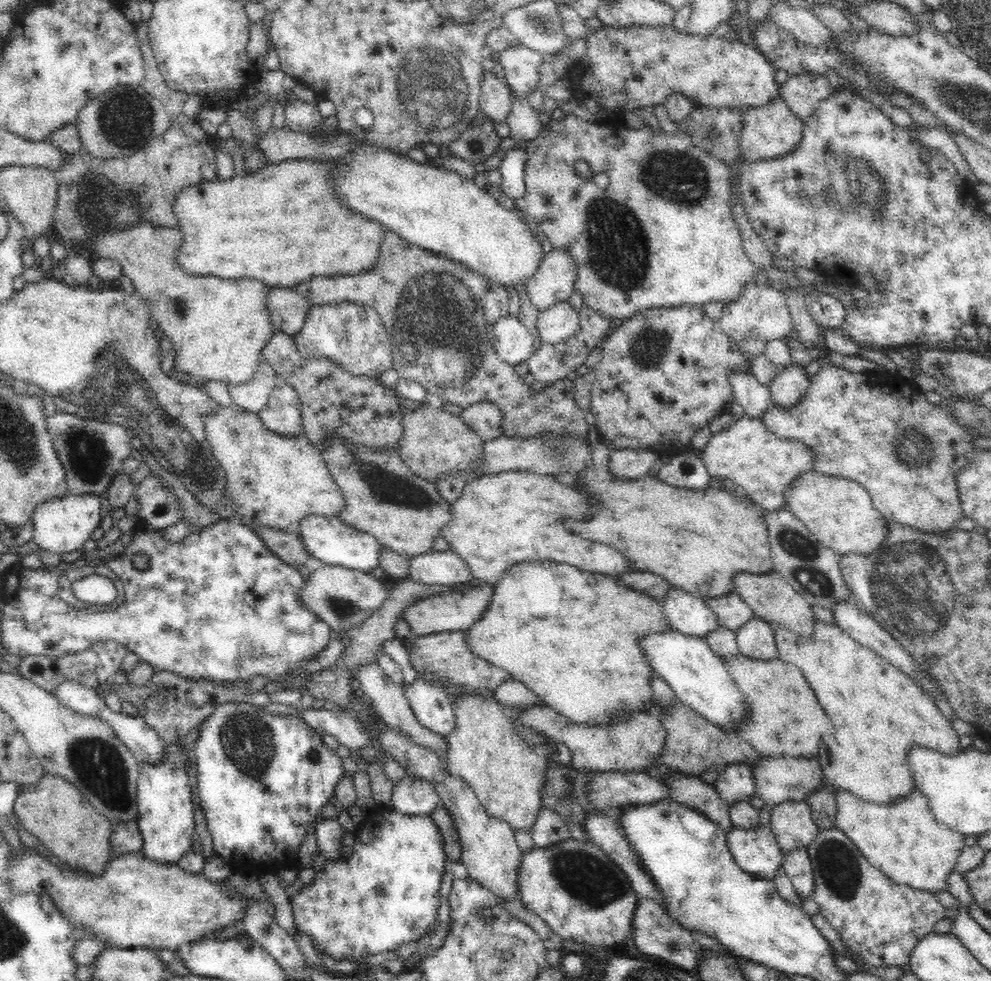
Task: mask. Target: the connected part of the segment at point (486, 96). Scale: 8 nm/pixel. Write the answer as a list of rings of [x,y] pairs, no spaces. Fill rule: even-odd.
[[[484,72],[481,84],[479,109],[493,121],[504,122],[512,112],[511,90],[493,72]]]

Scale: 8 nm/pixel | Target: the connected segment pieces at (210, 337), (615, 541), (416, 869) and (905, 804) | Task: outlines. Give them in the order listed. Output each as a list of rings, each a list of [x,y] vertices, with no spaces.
[[[148,222],[138,223],[128,230],[104,232],[94,240],[90,250],[102,259],[112,259],[121,264],[121,273],[134,284],[135,292],[152,306],[152,319],[172,342],[172,350],[177,352],[173,372],[178,377],[192,380],[219,380],[226,385],[244,384],[253,377],[258,363],[262,360],[262,349],[274,329],[268,294],[271,286],[260,280],[221,279],[218,277],[190,274],[179,264],[178,248],[184,244],[183,233],[178,228],[155,227]]]
[[[597,428],[590,438],[592,453],[594,453],[594,467],[588,468],[582,474],[574,474],[577,488],[580,492],[590,493],[592,498],[598,496],[602,502],[604,512],[600,516],[586,521],[567,521],[568,529],[576,532],[581,538],[602,542],[632,560],[635,570],[650,572],[666,580],[670,585],[689,592],[695,597],[715,599],[734,592],[735,576],[742,573],[768,574],[774,571],[772,564],[772,549],[768,543],[768,529],[764,523],[764,510],[751,500],[750,496],[734,497],[728,490],[719,491],[708,488],[678,488],[666,484],[658,476],[644,475],[637,479],[616,479],[608,464],[610,464],[611,448],[602,439]]]
[[[396,811],[382,814],[380,818],[366,820],[354,831],[353,851],[347,859],[339,861],[326,860],[322,869],[310,884],[289,899],[294,915],[296,932],[308,934],[312,938],[318,953],[326,952],[334,960],[355,962],[360,958],[392,952],[402,944],[408,944],[421,938],[428,926],[437,919],[440,904],[440,886],[444,876],[444,850],[438,828],[430,816],[405,815]]]
[[[838,790],[831,794],[834,795],[837,804],[835,827],[846,833],[872,866],[879,868],[888,878],[898,884],[908,885],[914,890],[928,891],[932,894],[936,891],[947,890],[947,876],[954,870],[958,855],[964,848],[964,835],[961,832],[954,832],[947,825],[935,820],[927,796],[915,790],[907,798],[902,798],[896,804],[888,806],[868,802],[850,792]]]

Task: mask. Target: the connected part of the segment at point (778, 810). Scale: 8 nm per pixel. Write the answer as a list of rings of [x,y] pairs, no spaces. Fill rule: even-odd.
[[[786,801],[772,805],[768,825],[786,854],[807,847],[820,830],[812,818],[810,807],[804,801]]]

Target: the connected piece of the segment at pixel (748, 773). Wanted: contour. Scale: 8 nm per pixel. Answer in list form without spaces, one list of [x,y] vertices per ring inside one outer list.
[[[732,763],[720,770],[713,788],[726,804],[748,801],[757,794],[757,781],[754,779],[751,765]]]

